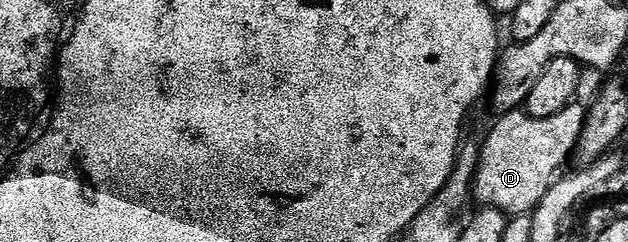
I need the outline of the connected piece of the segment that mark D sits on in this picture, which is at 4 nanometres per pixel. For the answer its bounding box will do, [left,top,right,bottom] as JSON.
[474,100,586,216]

